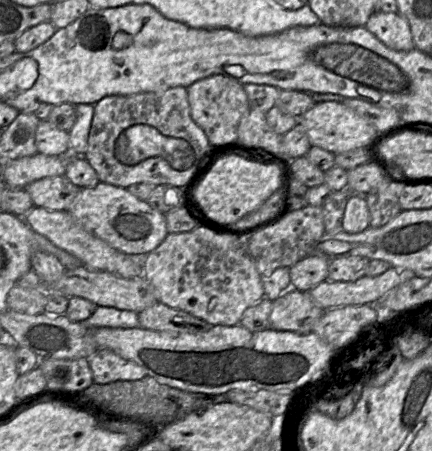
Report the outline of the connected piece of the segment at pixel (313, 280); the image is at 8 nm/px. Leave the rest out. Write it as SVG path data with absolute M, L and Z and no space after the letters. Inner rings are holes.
M309 255L290 268L291 288L309 292L328 280L330 259L325 255Z

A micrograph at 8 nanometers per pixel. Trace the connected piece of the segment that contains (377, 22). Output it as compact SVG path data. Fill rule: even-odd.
M376 10L369 17L365 28L390 49L410 51L415 48L408 20L399 12Z

